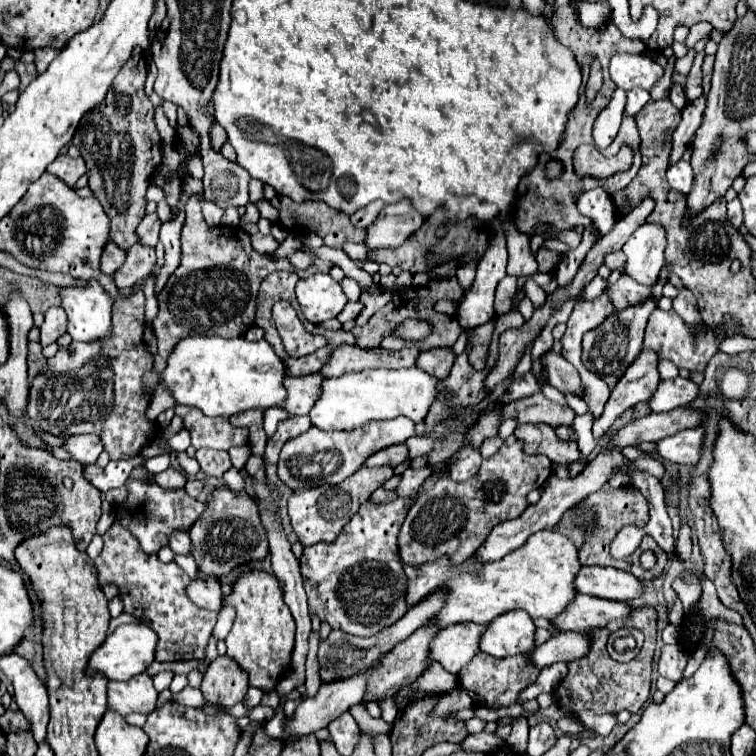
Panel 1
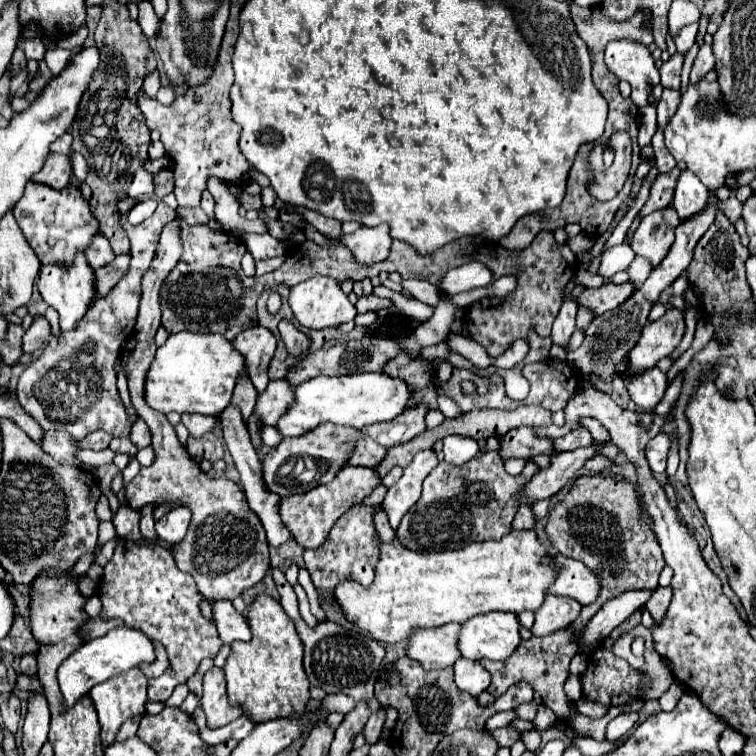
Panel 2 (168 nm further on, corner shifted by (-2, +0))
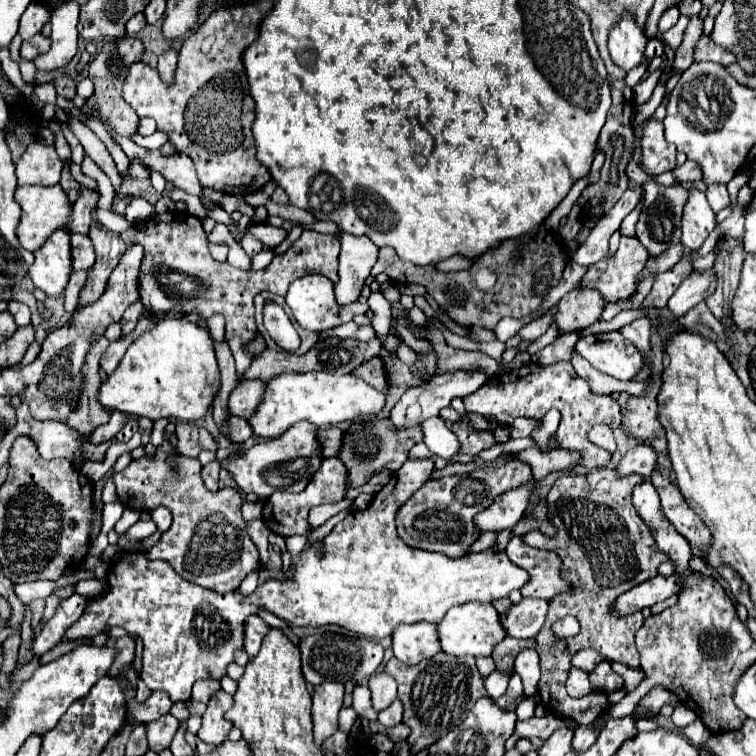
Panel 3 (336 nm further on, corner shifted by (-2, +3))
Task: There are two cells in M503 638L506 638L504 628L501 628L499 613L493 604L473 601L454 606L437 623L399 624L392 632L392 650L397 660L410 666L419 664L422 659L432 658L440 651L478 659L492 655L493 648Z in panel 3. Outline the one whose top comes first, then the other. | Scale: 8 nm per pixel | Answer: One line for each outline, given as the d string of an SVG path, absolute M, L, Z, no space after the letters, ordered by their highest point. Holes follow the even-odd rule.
M480 601L454 606L444 614L442 620L435 623L435 626L442 651L453 656L474 656L477 659L490 656L496 644L506 638L504 628L501 628L499 613L493 604Z
M435 623L399 624L392 632L394 657L410 666L442 651Z

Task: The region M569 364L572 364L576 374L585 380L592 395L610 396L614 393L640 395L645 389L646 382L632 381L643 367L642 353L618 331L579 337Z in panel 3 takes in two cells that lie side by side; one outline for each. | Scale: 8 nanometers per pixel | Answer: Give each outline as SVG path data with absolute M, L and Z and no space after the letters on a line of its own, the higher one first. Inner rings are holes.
M618 331L579 337L575 352L599 372L621 381L632 381L643 367L640 350Z
M573 351L569 361L576 374L585 380L592 395L610 396L614 393L627 393L629 395L640 395L645 389L646 382L621 381L609 374L603 374L596 370L588 361L581 359L577 352Z

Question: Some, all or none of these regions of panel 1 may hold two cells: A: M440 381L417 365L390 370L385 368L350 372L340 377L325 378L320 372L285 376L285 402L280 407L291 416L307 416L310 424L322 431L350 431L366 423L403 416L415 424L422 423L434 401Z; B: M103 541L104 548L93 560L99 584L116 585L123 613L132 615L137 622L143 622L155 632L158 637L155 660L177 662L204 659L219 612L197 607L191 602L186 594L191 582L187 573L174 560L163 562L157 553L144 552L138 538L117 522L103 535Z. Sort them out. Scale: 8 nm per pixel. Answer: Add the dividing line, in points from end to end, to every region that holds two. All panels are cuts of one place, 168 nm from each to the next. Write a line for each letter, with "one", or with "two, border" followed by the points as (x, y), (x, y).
A: two, border (325, 378), (316, 397), (307, 415)
B: one

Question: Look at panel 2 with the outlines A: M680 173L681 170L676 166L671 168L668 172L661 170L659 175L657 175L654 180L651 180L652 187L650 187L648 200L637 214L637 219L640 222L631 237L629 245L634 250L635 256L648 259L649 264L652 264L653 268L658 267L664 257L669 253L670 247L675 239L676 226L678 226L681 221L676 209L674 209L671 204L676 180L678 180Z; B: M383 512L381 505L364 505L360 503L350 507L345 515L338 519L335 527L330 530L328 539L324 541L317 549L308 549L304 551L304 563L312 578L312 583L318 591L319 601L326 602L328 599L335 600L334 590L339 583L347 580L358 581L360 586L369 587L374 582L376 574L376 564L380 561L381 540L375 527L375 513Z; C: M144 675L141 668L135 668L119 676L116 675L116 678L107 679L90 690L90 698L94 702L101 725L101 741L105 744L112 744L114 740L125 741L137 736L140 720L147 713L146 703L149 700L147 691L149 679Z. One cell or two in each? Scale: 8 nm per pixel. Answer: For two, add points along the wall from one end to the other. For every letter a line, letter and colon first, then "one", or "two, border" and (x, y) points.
A: two, border (671, 205), (663, 209), (653, 210), (639, 220)
B: one
C: two, border (141, 716), (137, 714), (128, 718), (119, 727), (116, 734), (117, 739)

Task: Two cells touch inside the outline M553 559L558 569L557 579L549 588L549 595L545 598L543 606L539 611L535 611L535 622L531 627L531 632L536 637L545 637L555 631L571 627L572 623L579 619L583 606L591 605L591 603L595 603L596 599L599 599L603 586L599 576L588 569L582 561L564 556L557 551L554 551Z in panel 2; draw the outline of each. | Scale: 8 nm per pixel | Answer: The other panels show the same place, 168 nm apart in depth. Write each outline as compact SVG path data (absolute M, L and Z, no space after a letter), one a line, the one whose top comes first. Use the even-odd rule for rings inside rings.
M554 551L553 559L558 569L557 579L549 588L549 594L576 599L580 604L591 605L599 599L603 584L595 572L582 561Z
M547 595L539 611L535 611L535 622L531 627L533 636L545 637L571 627L579 619L583 604L565 596Z

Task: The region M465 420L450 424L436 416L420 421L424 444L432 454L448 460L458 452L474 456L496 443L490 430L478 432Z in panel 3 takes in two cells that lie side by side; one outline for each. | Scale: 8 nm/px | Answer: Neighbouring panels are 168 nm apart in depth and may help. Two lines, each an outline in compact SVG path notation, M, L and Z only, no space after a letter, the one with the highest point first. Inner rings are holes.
M439 416L420 421L419 426L424 444L432 454L448 460L459 452L460 445L455 434Z
M466 419L462 421L450 424L445 422L448 429L450 429L453 434L455 434L456 439L460 445L459 452L463 454L471 454L474 456L481 452L481 450L488 449L495 442L494 435L490 430L484 430L484 432L474 429L470 424L468 424Z

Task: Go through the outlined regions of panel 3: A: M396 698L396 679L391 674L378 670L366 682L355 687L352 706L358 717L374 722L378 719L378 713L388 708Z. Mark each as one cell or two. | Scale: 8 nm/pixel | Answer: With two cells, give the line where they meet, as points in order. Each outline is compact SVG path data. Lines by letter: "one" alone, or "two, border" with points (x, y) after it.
A: two, border (366, 682), (372, 706), (378, 712)

